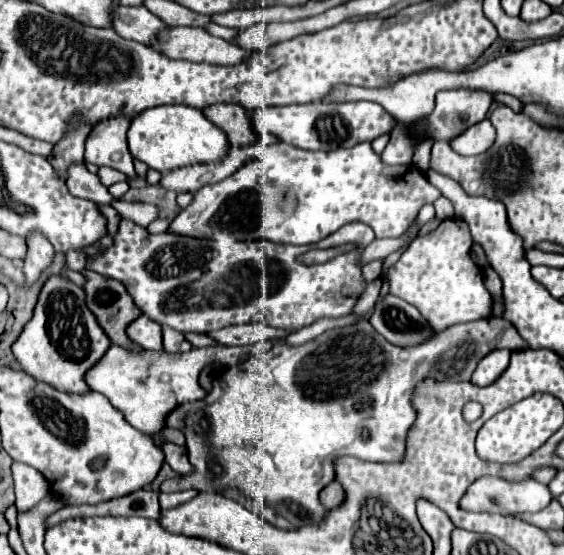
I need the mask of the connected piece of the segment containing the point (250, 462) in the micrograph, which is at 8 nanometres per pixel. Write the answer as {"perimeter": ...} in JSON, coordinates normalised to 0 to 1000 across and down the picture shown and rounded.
{"perimeter":[[[674,523],[645,526],[631,555],[624,555],[624,566],[635,569],[631,584],[578,595],[557,613],[521,627],[511,627],[507,620],[486,620],[475,645],[475,652],[482,652],[479,692],[461,695],[447,677],[436,674],[436,667],[422,663],[422,670],[383,677],[376,685],[372,706],[358,721],[312,732],[298,746],[294,768],[312,771],[330,786],[330,814],[344,847],[337,854],[309,861],[305,868],[291,868],[284,886],[348,883],[387,890],[401,879],[418,879],[456,914],[479,912],[493,930],[528,948],[557,944],[578,923],[564,901],[564,886],[592,865],[592,825],[628,822],[663,832],[709,829],[720,800],[720,778],[727,771],[727,760],[734,760],[734,735],[727,728],[727,714],[734,695],[748,681],[819,685],[823,677],[837,677],[848,652],[872,631],[936,627],[915,591],[897,573],[883,569],[865,569],[826,584],[805,584],[741,623],[699,623],[681,605],[674,605],[649,573],[652,559],[670,537],[670,526]]]}

